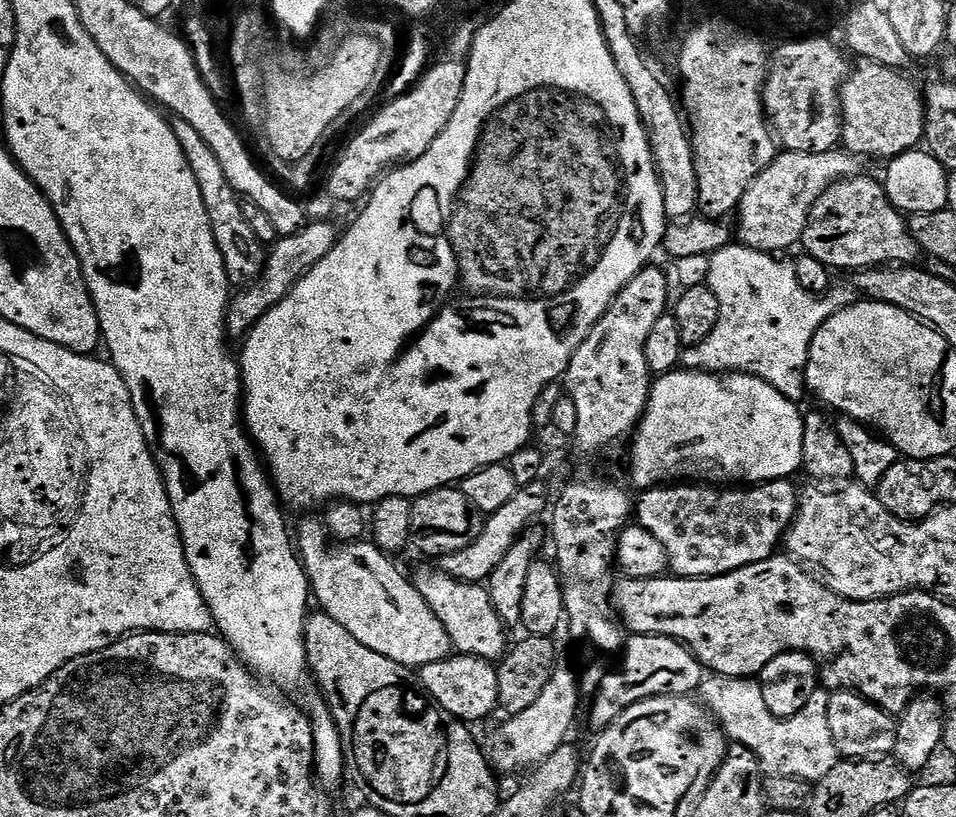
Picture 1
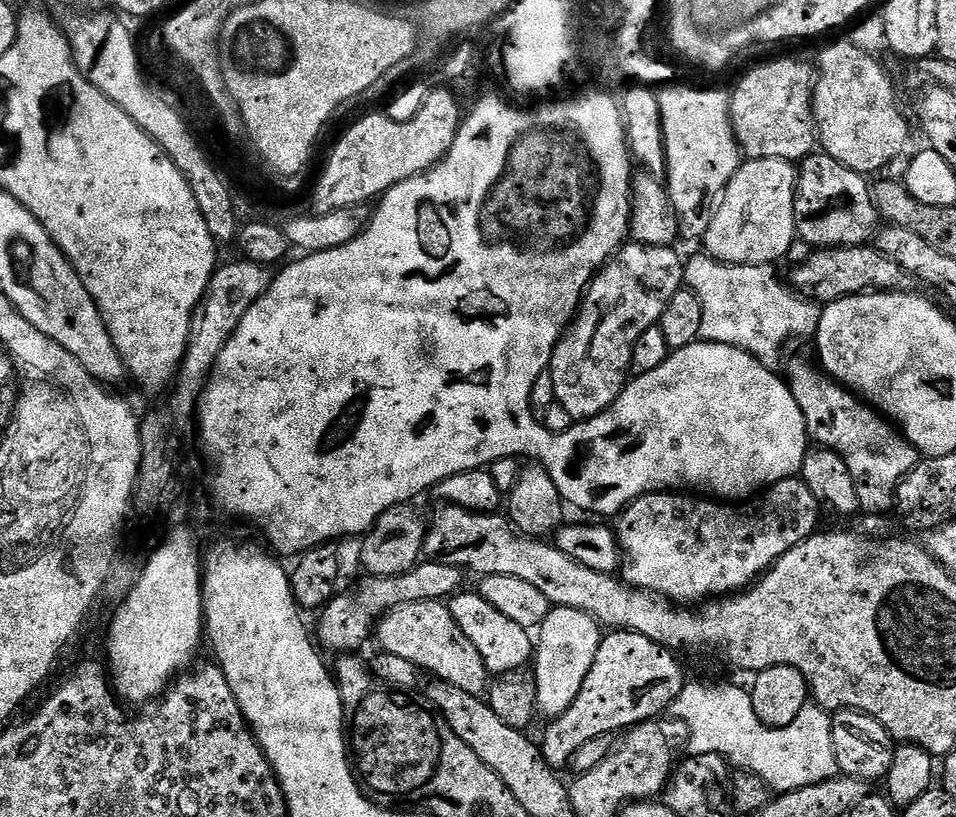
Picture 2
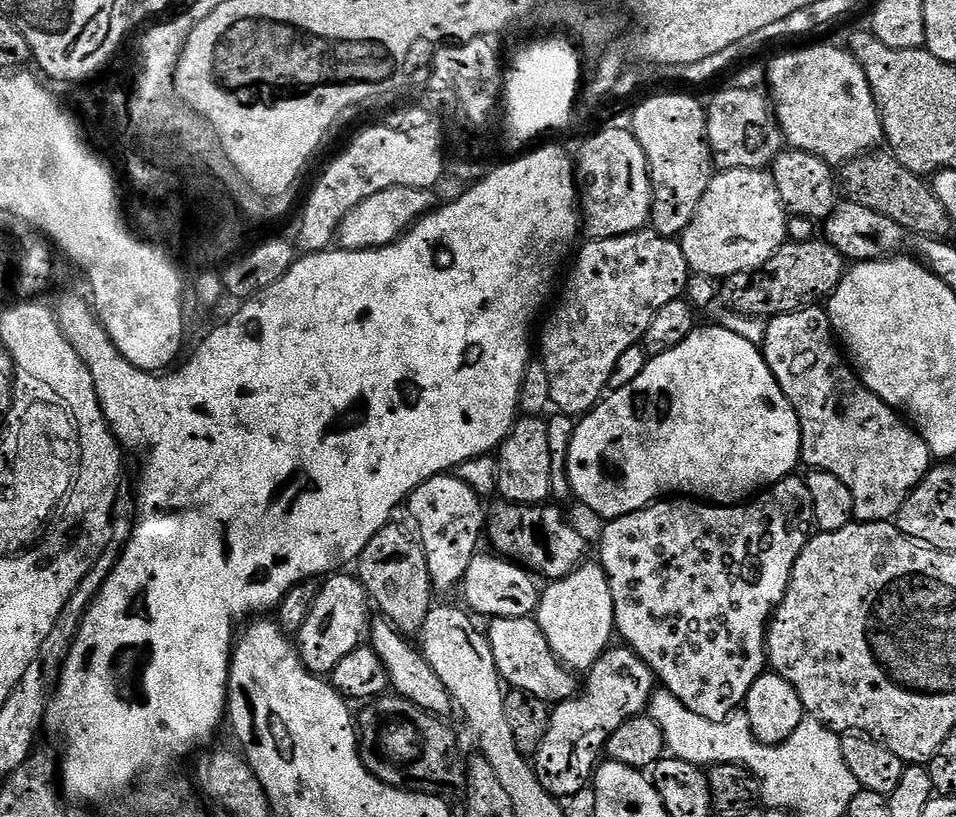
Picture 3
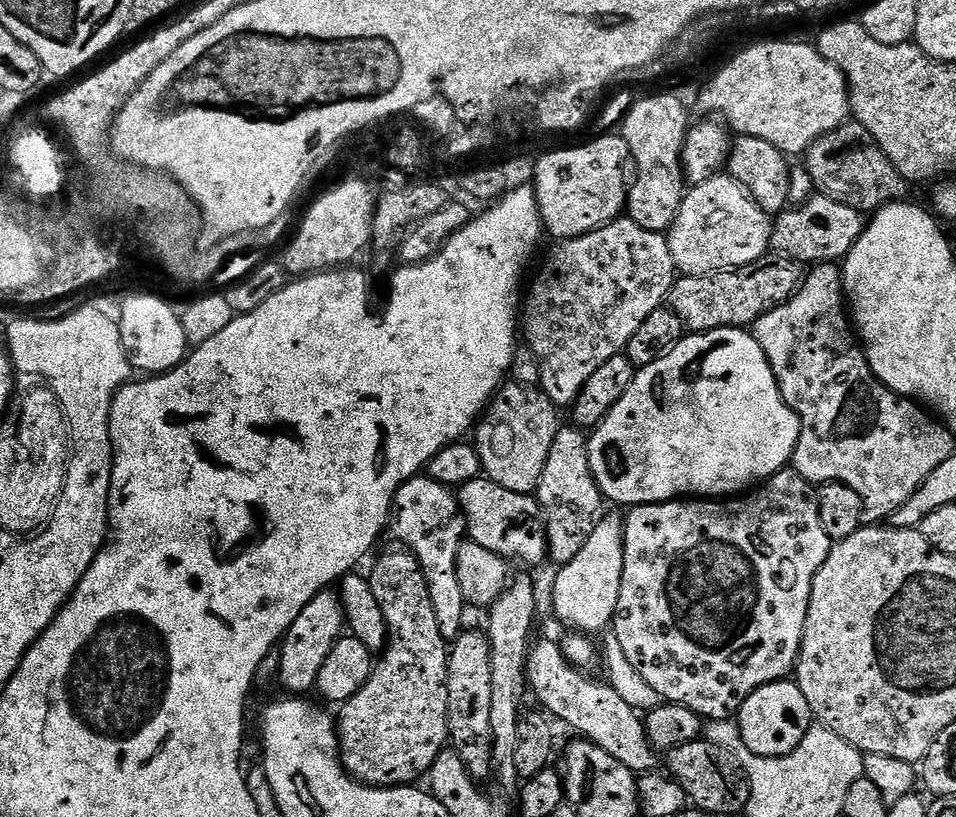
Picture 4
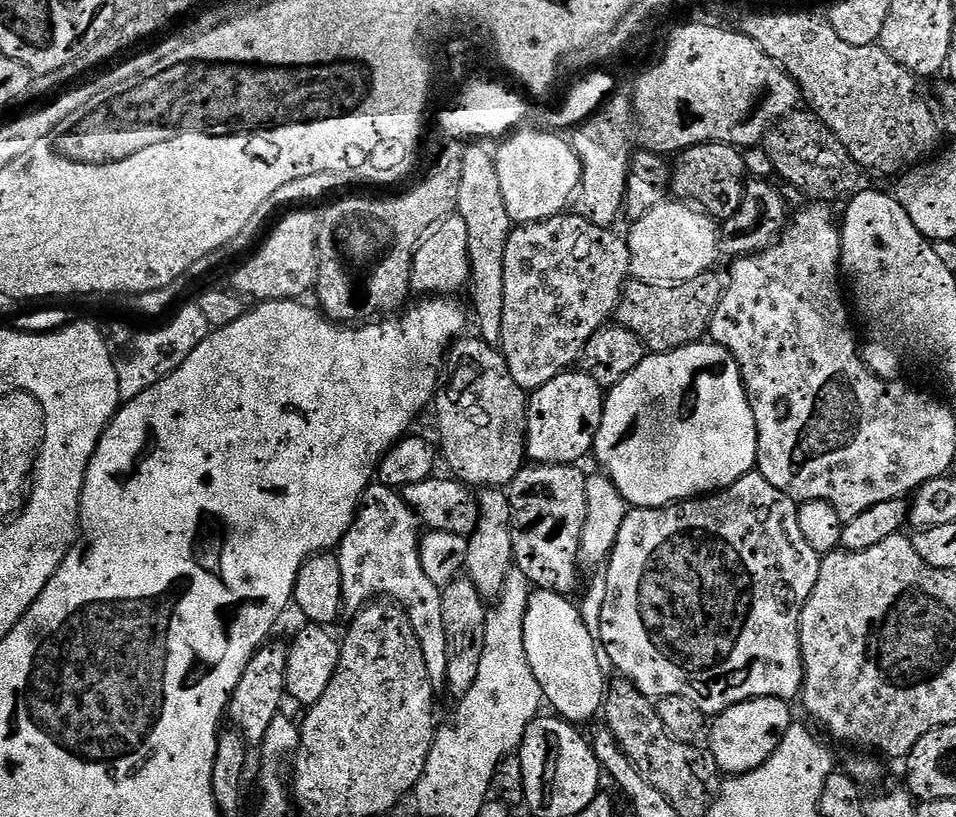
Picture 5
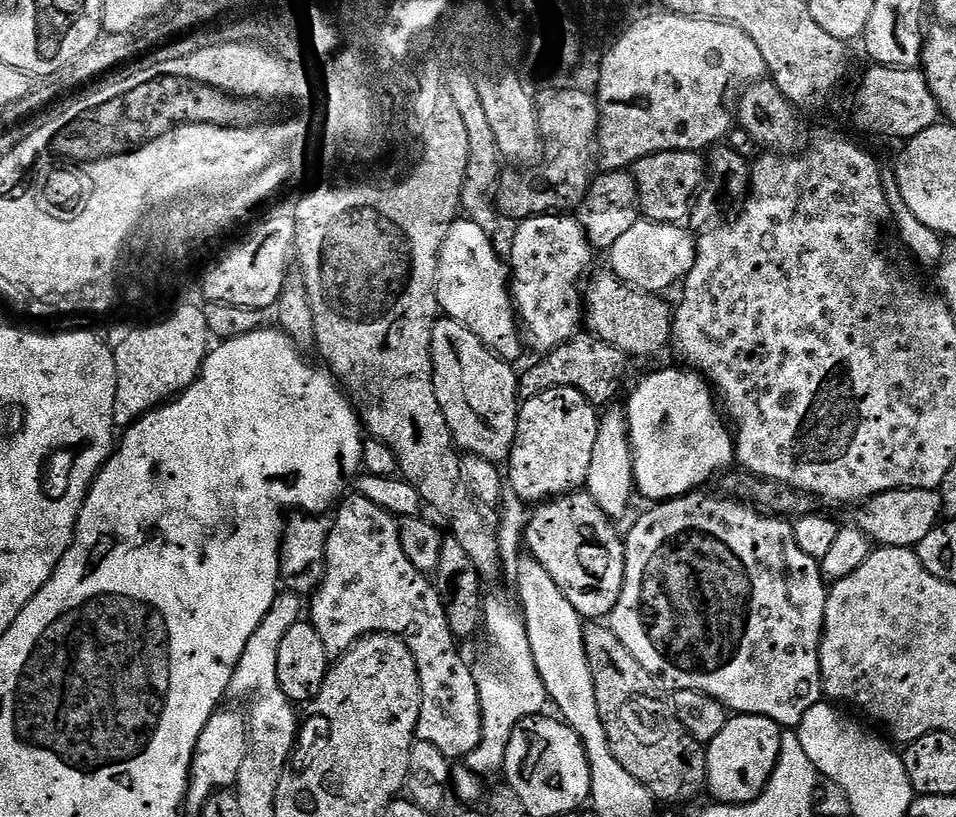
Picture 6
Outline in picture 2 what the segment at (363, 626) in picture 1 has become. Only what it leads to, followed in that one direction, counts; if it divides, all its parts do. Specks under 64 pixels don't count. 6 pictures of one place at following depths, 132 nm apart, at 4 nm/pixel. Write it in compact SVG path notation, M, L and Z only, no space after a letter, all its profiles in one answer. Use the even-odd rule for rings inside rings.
M427 600L426 602L410 602L409 604L403 604L397 608L393 608L391 612L387 613L387 615L379 621L378 632L379 628L381 644L379 647L383 649L383 651L389 652L390 654L396 654L401 658L406 658L408 662L412 662L414 666L423 670L425 673L427 673L427 671L433 672L433 674L436 675L433 677L435 677L437 681L458 686L458 690L466 690L475 696L484 696L485 693L487 693L490 687L490 673L488 668L482 662L482 654L478 654L478 649L474 646L474 642L470 642L470 638L466 638L466 634L462 634L462 626L458 626L458 622L454 622L454 614L447 603L438 600Z

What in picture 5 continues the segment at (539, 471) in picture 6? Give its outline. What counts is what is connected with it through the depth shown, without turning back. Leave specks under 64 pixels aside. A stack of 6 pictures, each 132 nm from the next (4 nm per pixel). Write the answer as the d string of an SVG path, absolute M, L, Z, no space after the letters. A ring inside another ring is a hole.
M569 370L556 375L546 385L535 389L529 397L527 457L536 464L577 465L582 458L590 456L595 447L597 431L604 417L606 394L603 385L584 370Z

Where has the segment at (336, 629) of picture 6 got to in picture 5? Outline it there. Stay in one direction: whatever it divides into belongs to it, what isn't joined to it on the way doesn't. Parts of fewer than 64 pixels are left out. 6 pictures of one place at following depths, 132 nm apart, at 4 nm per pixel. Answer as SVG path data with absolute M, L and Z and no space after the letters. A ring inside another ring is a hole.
M379 482L369 484L362 504L338 549L343 607L356 614L371 605L377 599L375 596L384 595L389 596L389 601L403 606L420 639L430 678L434 682L443 681L448 674L448 643L440 609L442 592L430 582L430 578L426 578L426 570L422 570L422 521L399 491Z

